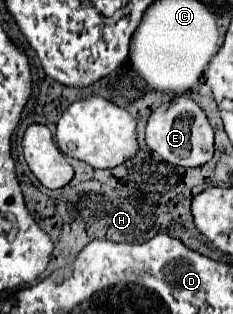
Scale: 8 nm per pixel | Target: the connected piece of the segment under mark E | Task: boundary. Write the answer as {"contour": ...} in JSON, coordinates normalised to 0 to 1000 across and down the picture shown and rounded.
{"contour":[[[755,309],[687,334],[627,392],[627,462],[670,481],[704,513],[773,532],[858,532],[910,506],[918,417],[876,354],[815,309]]]}

